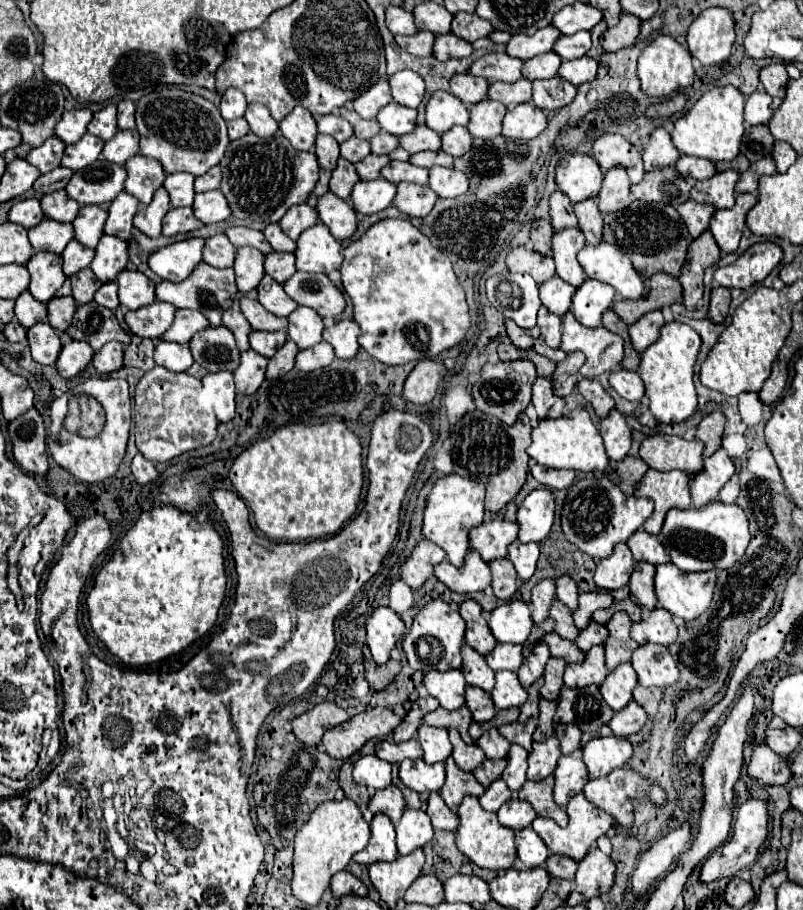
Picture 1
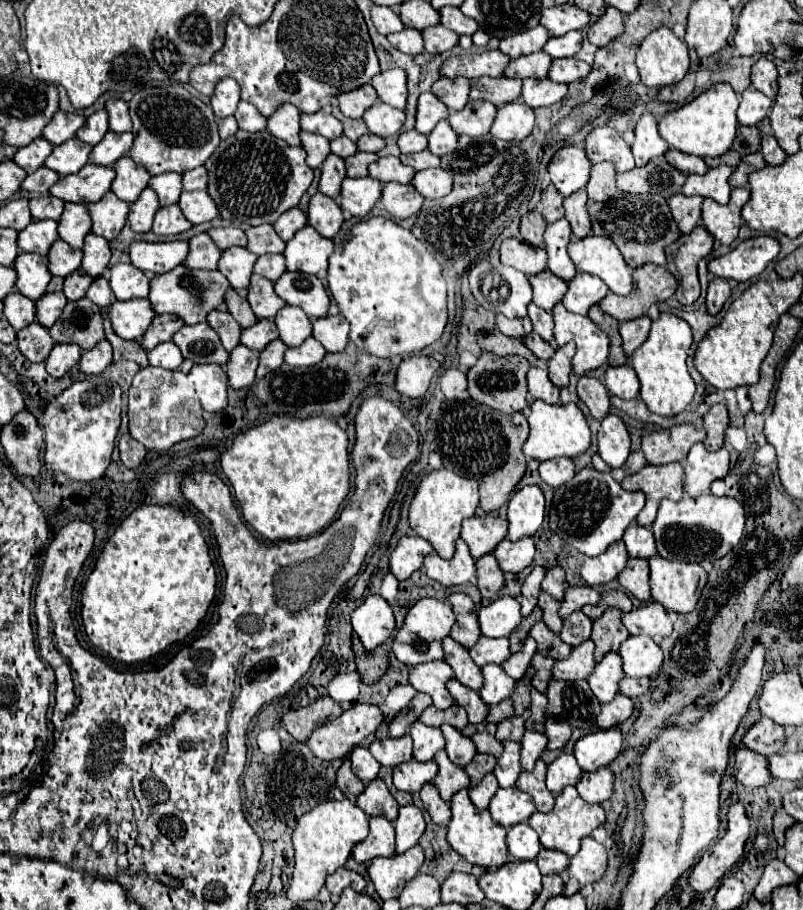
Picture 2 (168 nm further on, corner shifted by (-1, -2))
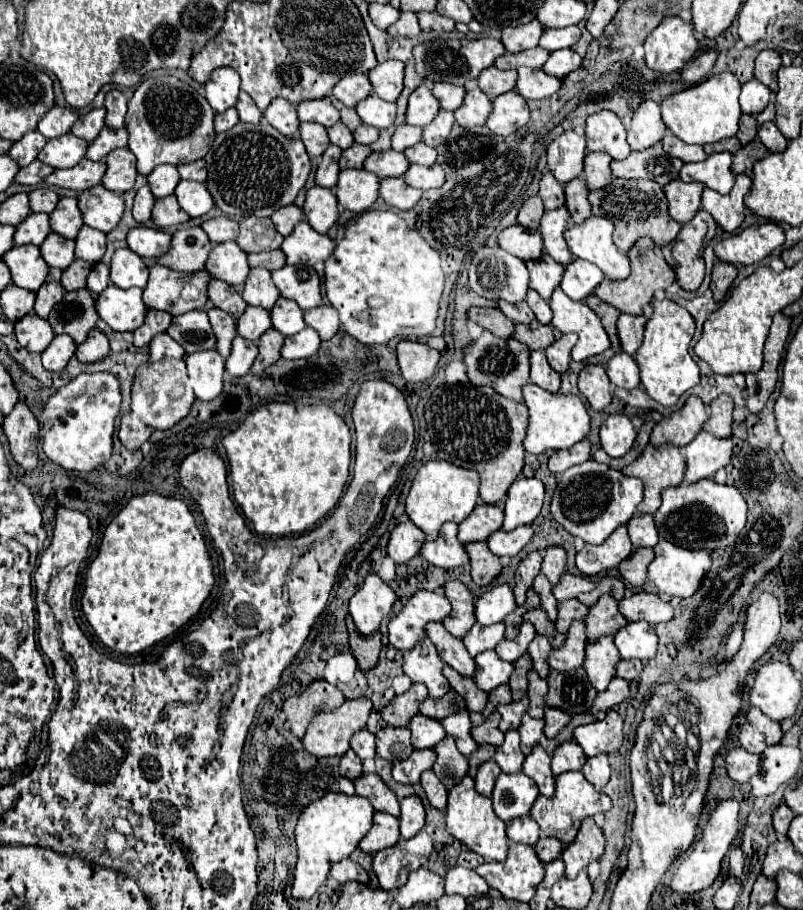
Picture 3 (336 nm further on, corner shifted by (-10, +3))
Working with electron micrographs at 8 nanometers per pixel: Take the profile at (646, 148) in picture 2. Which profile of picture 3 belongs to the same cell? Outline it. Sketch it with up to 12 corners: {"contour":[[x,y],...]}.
{"contour":[[644,101],[628,127],[628,143],[644,151],[664,139],[660,105]]}

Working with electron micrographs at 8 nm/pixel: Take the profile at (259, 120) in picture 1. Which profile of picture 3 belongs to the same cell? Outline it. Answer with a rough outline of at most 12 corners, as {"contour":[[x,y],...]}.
{"contour":[[244,91],[238,97],[236,109],[240,121],[260,123],[262,111]]}

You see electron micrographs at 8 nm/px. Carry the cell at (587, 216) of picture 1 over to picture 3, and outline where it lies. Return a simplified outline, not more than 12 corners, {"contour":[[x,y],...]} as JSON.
{"contour":[[586,179],[564,185],[566,207],[572,223],[584,223],[592,215]]}

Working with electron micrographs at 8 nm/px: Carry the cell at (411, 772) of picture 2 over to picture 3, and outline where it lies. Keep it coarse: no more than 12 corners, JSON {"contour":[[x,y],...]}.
{"contour":[[434,749],[414,751],[392,769],[398,783],[414,785],[432,769]]}

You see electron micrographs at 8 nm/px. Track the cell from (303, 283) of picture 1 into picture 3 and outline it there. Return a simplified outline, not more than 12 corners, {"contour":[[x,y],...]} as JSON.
{"contour":[[308,265],[272,273],[282,297],[304,311],[322,305],[320,277]]}

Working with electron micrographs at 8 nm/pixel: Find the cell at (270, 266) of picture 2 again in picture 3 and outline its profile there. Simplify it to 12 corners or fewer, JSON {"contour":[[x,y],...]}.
{"contour":[[282,249],[250,253],[250,267],[276,271],[286,265]]}

